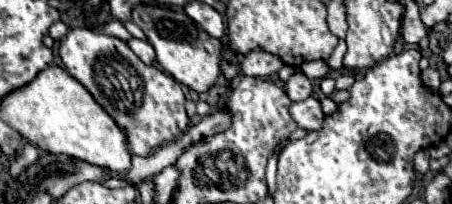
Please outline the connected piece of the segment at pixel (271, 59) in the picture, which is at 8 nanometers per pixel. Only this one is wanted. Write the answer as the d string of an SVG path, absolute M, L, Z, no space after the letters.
M250 51L242 59L242 73L248 77L268 77L282 69L282 61L266 51Z

